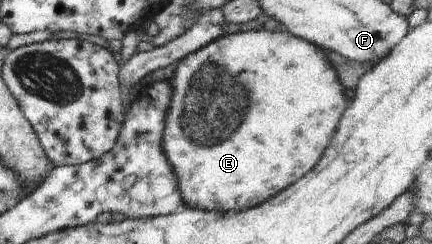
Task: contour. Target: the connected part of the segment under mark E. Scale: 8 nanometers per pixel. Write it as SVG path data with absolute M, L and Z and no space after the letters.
M251 30L218 37L205 47L181 59L170 82L173 87L171 103L169 111L167 111L161 143L165 147L168 162L176 173L179 191L181 191L185 205L207 211L225 213L225 211L243 211L249 207L261 205L265 200L277 195L281 189L284 190L297 179L301 179L321 159L325 147L331 143L331 139L335 135L335 129L337 129L339 119L345 109L345 97L343 97L345 87L339 81L335 69L327 59L326 50L305 39L295 37L288 31Z

